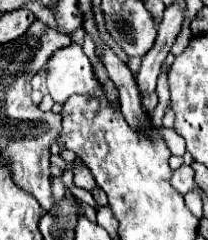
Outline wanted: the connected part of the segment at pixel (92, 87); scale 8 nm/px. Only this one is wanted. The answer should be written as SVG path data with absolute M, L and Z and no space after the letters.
M76 43L54 51L44 71L48 93L56 103L64 103L72 95L100 95L90 59Z

